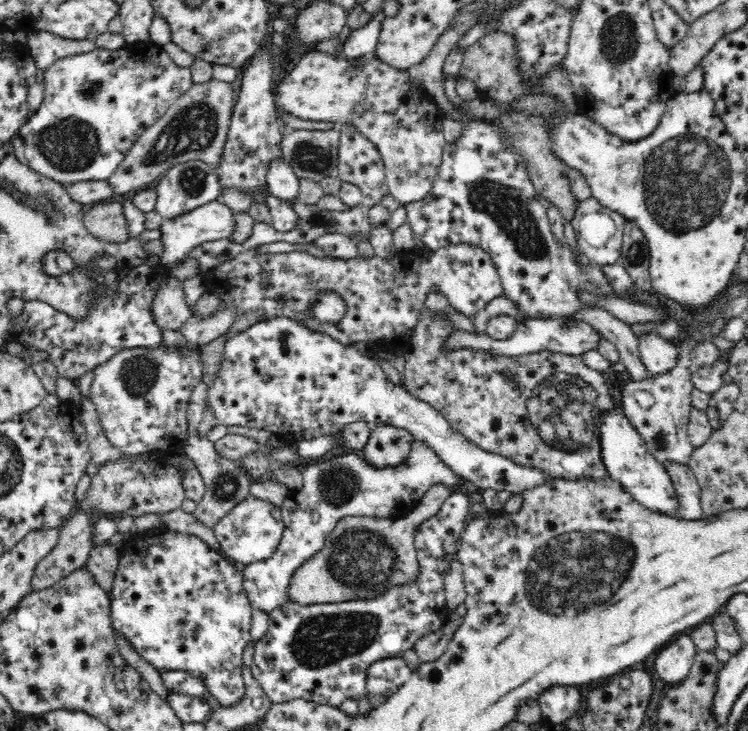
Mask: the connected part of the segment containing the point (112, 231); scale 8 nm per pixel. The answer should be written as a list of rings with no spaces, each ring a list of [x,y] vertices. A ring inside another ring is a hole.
[[[120,198],[85,208],[83,222],[88,232],[104,242],[126,242],[129,230]]]

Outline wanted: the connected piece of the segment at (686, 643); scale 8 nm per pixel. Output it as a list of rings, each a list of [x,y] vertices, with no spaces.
[[[680,635],[674,643],[669,643],[658,651],[655,658],[656,660],[654,660],[654,669],[656,669],[656,674],[666,682],[670,682],[675,685],[679,684],[684,680],[684,678],[686,678],[686,676],[688,676],[697,653],[698,650],[693,638],[690,635]]]

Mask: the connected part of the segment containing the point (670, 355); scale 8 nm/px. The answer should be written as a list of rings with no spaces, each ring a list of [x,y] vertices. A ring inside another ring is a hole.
[[[640,334],[638,357],[650,375],[660,375],[676,366],[678,351],[671,340],[659,334]]]

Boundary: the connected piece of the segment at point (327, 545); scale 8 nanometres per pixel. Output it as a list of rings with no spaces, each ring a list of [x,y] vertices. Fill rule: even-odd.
[[[436,484],[428,488],[419,503],[401,519],[345,516],[324,538],[322,548],[296,568],[288,582],[288,600],[299,605],[346,602],[354,597],[370,600],[388,588],[413,583],[420,574],[415,545],[416,529],[435,515],[452,488]]]

